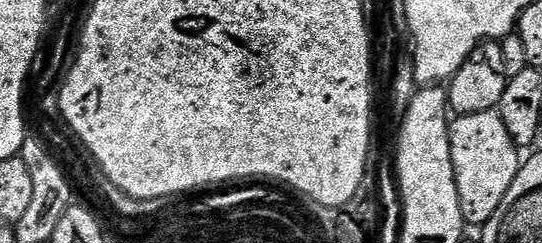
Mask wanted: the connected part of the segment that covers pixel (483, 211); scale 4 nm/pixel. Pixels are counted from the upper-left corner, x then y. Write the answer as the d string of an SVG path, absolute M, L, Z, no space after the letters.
M499 110L470 113L453 118L448 136L454 177L458 185L458 201L462 205L465 224L488 223L490 217L494 217L494 209L502 205L506 189L514 185L514 177L520 172L521 152L510 137Z

